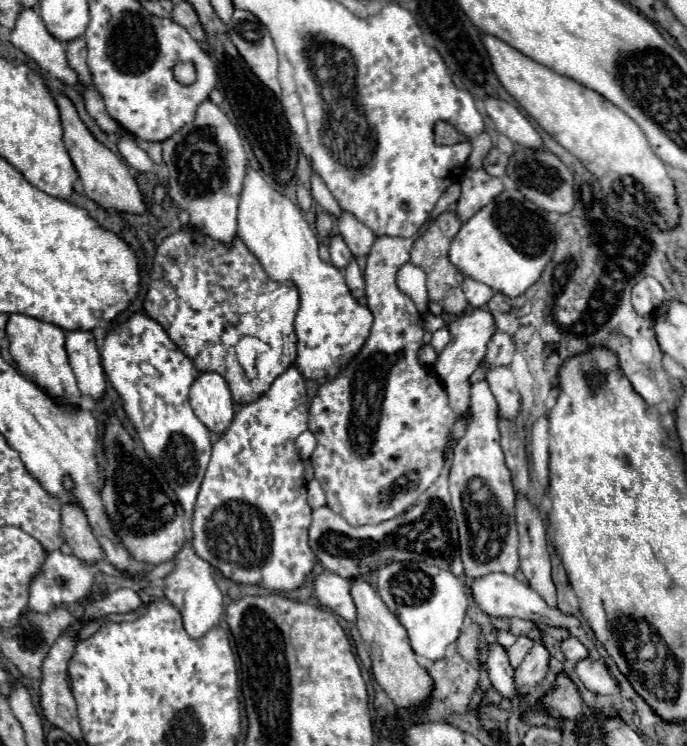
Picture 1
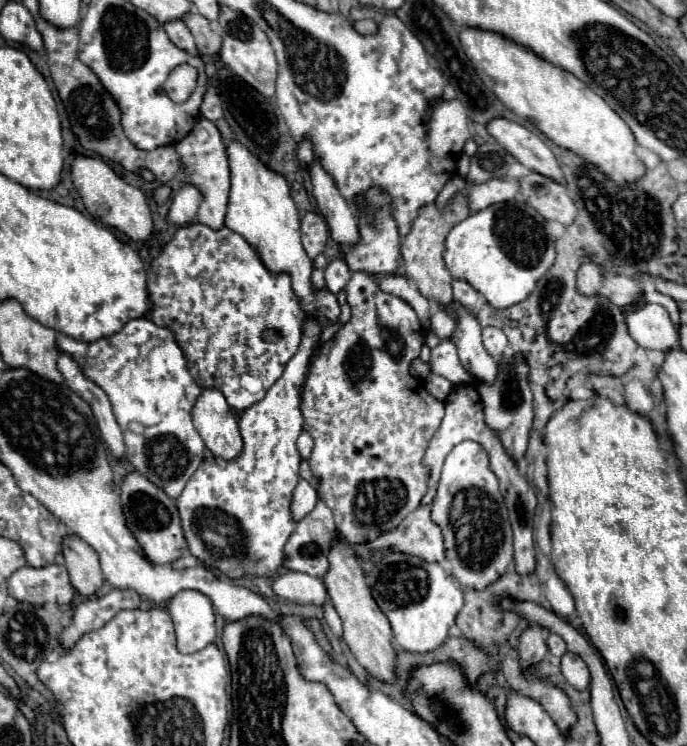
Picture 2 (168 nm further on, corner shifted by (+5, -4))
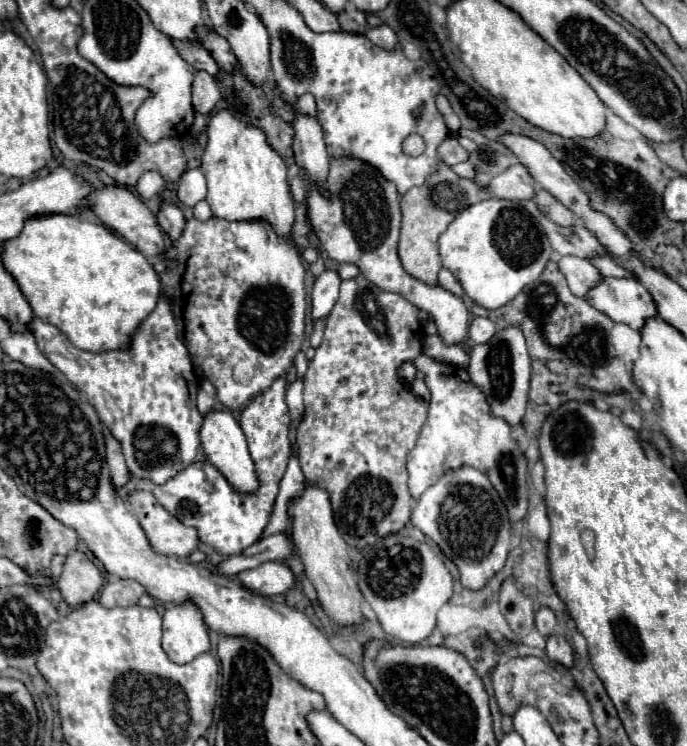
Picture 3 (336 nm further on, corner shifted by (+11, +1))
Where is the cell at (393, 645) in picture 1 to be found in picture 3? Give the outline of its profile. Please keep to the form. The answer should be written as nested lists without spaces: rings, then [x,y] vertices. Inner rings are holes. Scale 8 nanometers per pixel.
[[[305,482],[305,492],[289,502],[289,518],[291,518],[291,536],[295,542],[295,548],[299,552],[299,558],[305,566],[307,578],[313,582],[317,590],[317,598],[323,606],[323,610],[333,616],[333,620],[339,626],[345,624],[359,624],[363,622],[363,612],[361,612],[361,592],[357,586],[357,574],[351,568],[351,558],[349,558],[349,546],[341,538],[333,512],[331,512],[331,502],[329,494],[323,488],[317,488],[309,482]]]

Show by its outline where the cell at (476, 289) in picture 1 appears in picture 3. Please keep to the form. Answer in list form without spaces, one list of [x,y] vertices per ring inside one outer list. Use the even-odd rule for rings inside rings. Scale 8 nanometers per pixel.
[[[441,268],[441,272],[439,272],[439,284],[441,284],[445,290],[453,292],[455,296],[463,296],[463,288],[461,288],[461,284],[459,284],[457,278],[455,278],[449,270],[445,270],[445,268]]]

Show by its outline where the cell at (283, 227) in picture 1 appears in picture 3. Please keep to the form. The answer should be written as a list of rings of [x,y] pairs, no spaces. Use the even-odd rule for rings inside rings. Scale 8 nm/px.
[[[213,110],[207,116],[205,114],[195,114],[195,122],[191,126],[193,134],[205,132],[207,134],[207,148],[201,158],[201,172],[207,178],[207,202],[213,210],[215,216],[225,218],[225,220],[259,220],[265,218],[271,222],[273,230],[279,236],[291,236],[291,226],[293,226],[293,196],[289,192],[289,182],[287,182],[287,168],[281,156],[269,146],[265,132],[253,124],[247,124],[239,120],[231,110]]]

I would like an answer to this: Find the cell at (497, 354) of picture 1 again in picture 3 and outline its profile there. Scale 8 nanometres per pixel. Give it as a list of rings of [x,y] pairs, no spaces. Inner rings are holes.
[[[473,318],[469,324],[469,336],[475,344],[483,344],[491,340],[495,332],[497,332],[495,322],[491,322],[489,318]]]

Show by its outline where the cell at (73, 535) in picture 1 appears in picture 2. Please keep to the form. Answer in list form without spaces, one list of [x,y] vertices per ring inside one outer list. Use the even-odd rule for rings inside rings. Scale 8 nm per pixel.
[[[77,535],[63,539],[63,557],[73,587],[81,595],[93,595],[103,585],[97,553]]]

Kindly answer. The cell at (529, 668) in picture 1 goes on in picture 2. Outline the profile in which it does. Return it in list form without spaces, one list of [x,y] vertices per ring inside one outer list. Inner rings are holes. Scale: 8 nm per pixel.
[[[529,627],[519,637],[519,661],[523,669],[529,669],[529,665],[539,665],[545,659],[547,653],[547,641],[543,639],[547,635],[541,627]]]

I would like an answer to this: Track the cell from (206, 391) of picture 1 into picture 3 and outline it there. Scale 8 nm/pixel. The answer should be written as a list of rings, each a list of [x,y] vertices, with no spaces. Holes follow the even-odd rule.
[[[213,410],[203,418],[203,428],[201,428],[201,448],[207,456],[207,462],[213,464],[229,482],[229,486],[237,492],[237,494],[253,494],[259,488],[259,480],[257,480],[257,472],[255,472],[255,464],[251,460],[247,442],[245,442],[245,434],[239,426],[239,422],[233,418],[231,412],[223,412],[223,410]]]

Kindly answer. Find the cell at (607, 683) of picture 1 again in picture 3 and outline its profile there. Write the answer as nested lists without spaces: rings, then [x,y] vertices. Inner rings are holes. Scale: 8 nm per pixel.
[[[549,636],[545,652],[551,662],[557,662],[565,668],[571,668],[575,662],[575,650],[565,636]]]

